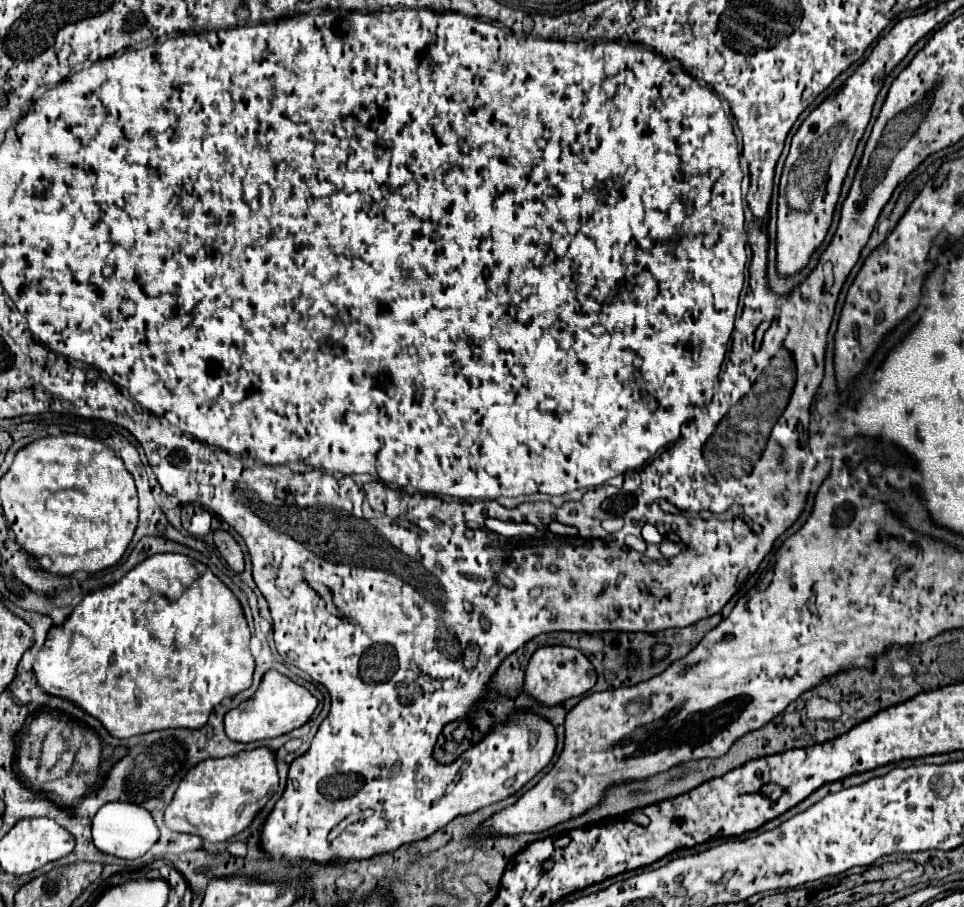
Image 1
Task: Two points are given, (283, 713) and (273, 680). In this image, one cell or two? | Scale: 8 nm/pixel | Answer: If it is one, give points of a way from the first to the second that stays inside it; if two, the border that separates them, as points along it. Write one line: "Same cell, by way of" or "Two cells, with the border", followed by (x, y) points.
Same cell, by way of (281, 697)

